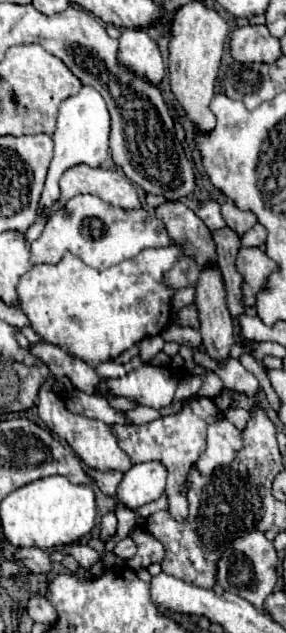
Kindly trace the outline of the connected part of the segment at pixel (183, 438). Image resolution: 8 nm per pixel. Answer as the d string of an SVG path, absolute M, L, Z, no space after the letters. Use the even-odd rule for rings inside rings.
M194 398L192 402L184 402L182 410L172 416L162 416L158 420L152 420L142 426L122 426L112 424L110 430L118 438L118 444L122 450L130 456L132 464L158 460L168 470L168 482L166 482L166 496L168 496L168 512L174 520L184 522L188 518L188 500L182 494L182 486L186 482L186 474L190 466L198 460L198 456L206 448L206 428L210 422L218 418L218 408L212 398Z

